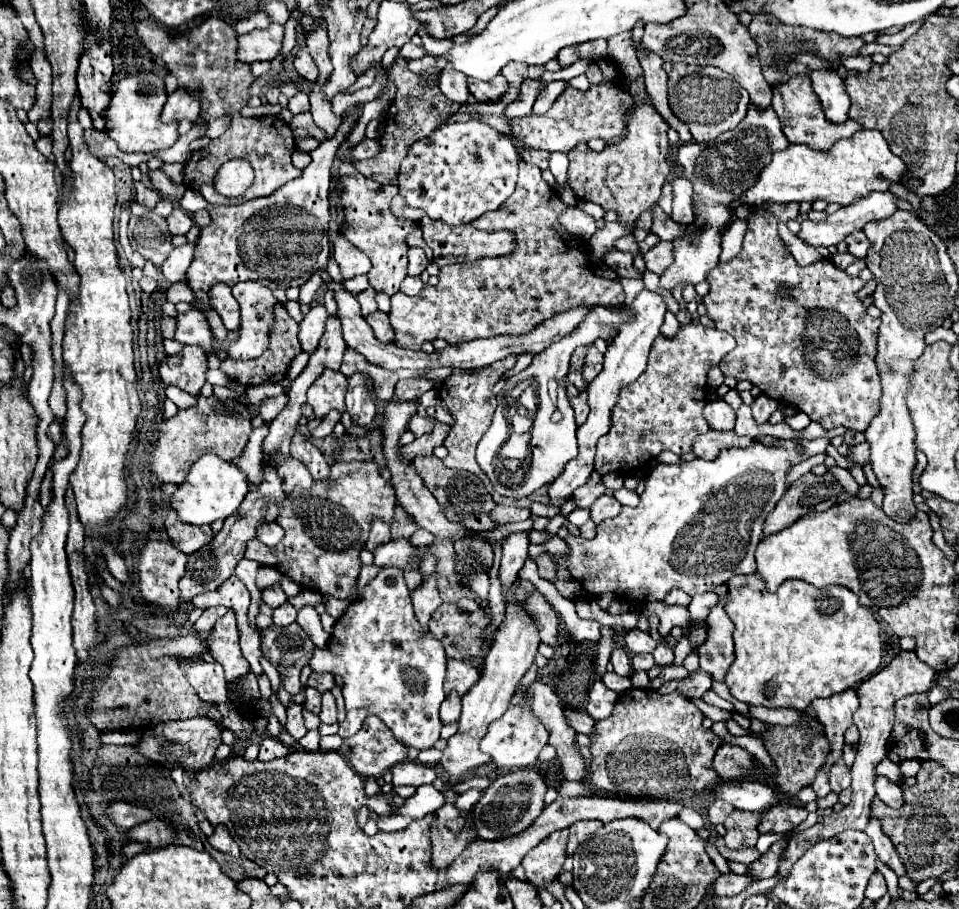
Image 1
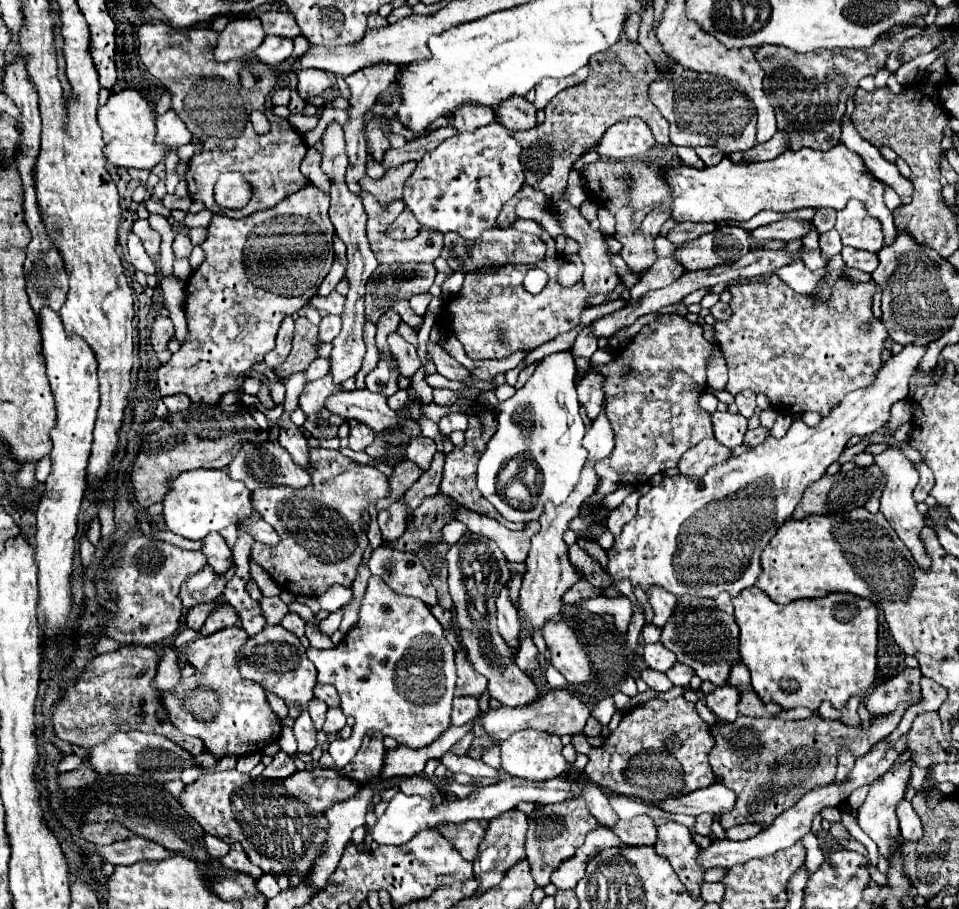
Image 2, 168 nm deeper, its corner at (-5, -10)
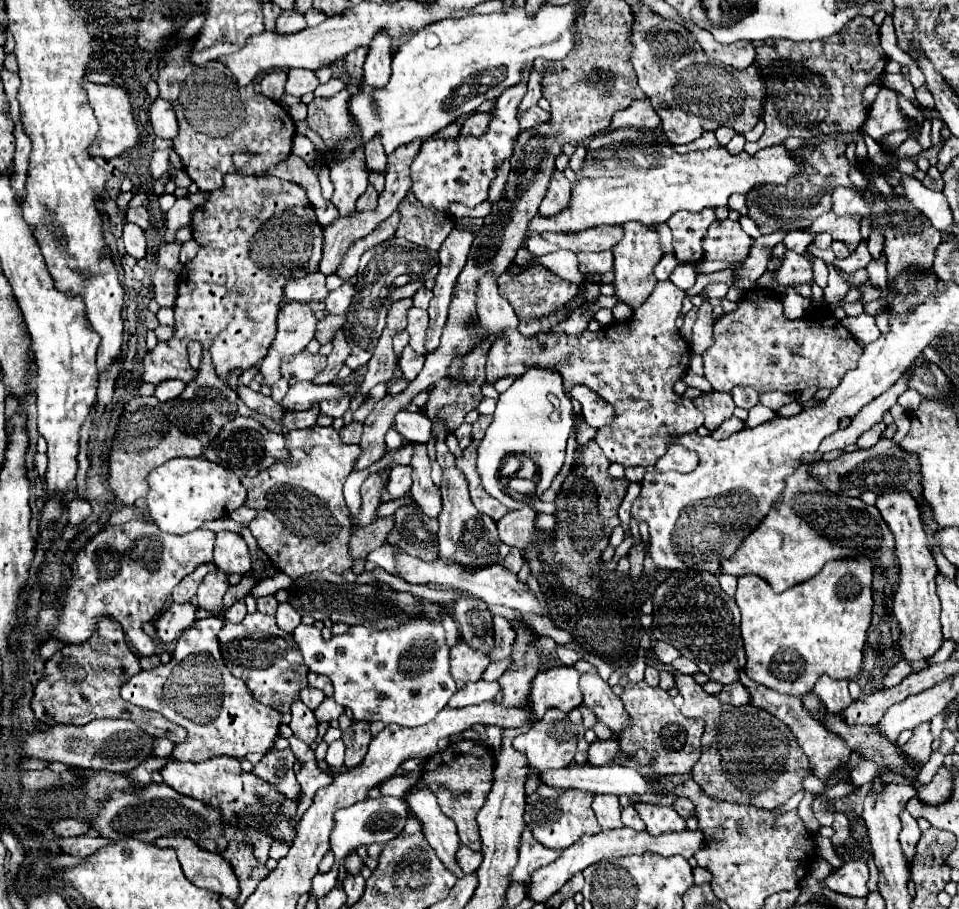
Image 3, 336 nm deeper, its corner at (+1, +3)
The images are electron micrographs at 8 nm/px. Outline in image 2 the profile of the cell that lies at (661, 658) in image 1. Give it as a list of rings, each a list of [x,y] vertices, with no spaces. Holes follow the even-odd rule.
[[[677,664],[673,666],[669,672],[667,672],[667,678],[673,682],[673,686],[681,686],[681,688],[687,688],[689,686],[689,680],[693,678],[693,670],[685,664]]]

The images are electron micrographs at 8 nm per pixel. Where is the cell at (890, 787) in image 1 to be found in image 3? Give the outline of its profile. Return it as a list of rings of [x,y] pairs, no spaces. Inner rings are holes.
[[[903,811],[903,813],[899,815],[899,819],[901,819],[901,825],[903,825],[901,835],[899,835],[899,841],[901,841],[901,847],[903,847],[905,855],[907,855],[907,861],[911,863],[911,859],[913,859],[913,855],[915,855],[915,845],[917,845],[919,837],[921,837],[921,831],[919,831],[919,827],[917,827],[915,817],[911,817],[909,811]]]

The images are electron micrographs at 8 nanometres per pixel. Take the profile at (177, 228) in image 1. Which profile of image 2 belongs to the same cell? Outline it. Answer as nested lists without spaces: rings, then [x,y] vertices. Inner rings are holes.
[[[177,234],[175,236],[175,242],[173,242],[173,254],[175,254],[175,258],[189,258],[189,254],[191,254],[191,240],[189,240],[189,236],[187,234]]]

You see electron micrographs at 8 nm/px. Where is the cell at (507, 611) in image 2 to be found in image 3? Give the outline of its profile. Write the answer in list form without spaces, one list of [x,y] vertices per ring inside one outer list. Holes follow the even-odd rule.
[[[501,615],[493,617],[493,631],[495,631],[495,645],[497,645],[497,649],[491,653],[491,659],[499,661],[499,659],[505,659],[505,657],[511,655],[517,631],[511,625],[511,621],[501,617]]]

